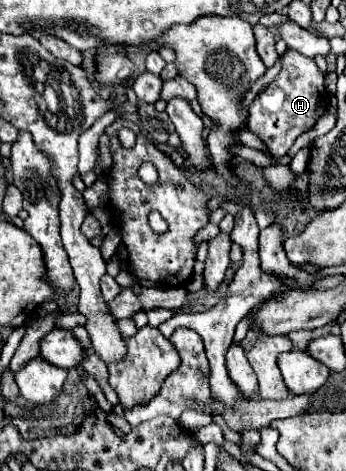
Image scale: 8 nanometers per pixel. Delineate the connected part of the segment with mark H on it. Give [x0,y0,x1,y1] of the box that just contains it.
[248,50,326,156]

